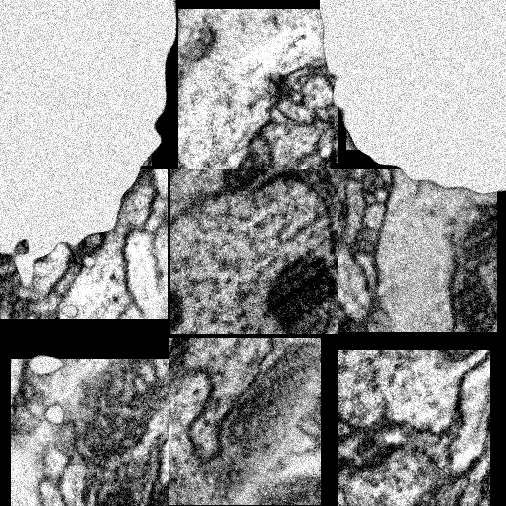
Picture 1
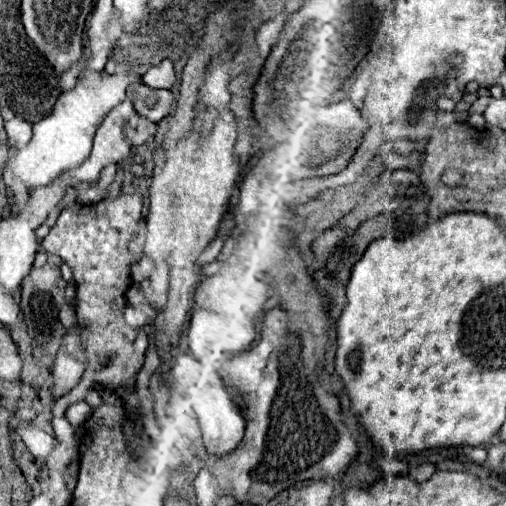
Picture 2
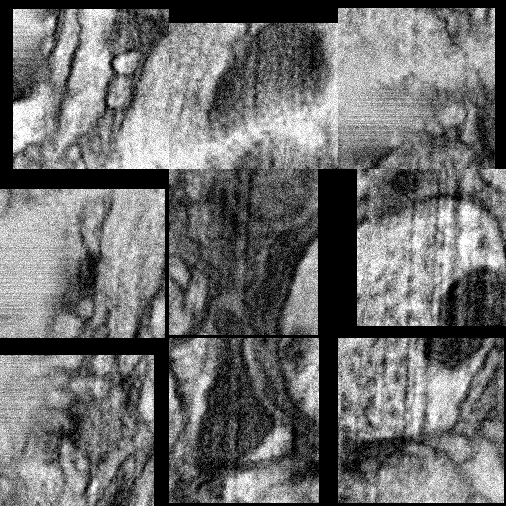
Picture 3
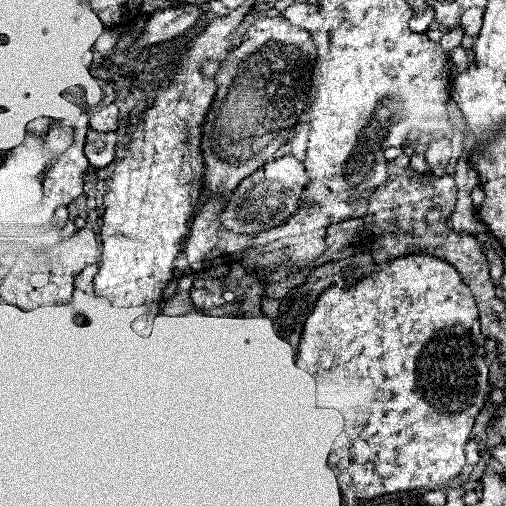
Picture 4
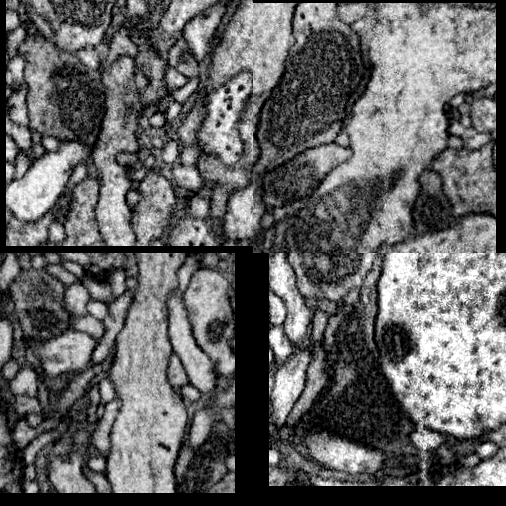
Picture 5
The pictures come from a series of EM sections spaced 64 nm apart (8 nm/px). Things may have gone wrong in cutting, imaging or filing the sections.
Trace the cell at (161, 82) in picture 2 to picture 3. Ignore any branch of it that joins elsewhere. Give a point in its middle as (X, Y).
(127, 65)

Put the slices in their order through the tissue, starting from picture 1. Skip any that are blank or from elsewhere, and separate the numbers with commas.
1, 5, 3, 4, 2

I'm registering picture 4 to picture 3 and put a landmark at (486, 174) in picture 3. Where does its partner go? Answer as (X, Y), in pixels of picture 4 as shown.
(448, 226)

